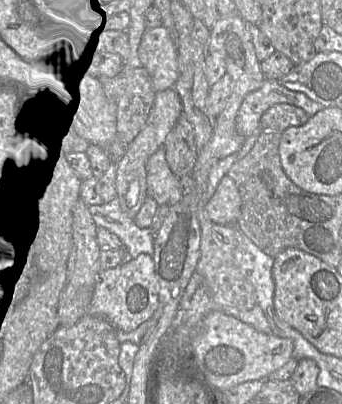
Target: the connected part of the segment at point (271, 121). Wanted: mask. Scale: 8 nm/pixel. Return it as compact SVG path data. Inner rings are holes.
M279 103L271 106L261 117L261 131L282 133L288 127L304 125L309 116L300 107L292 104Z

